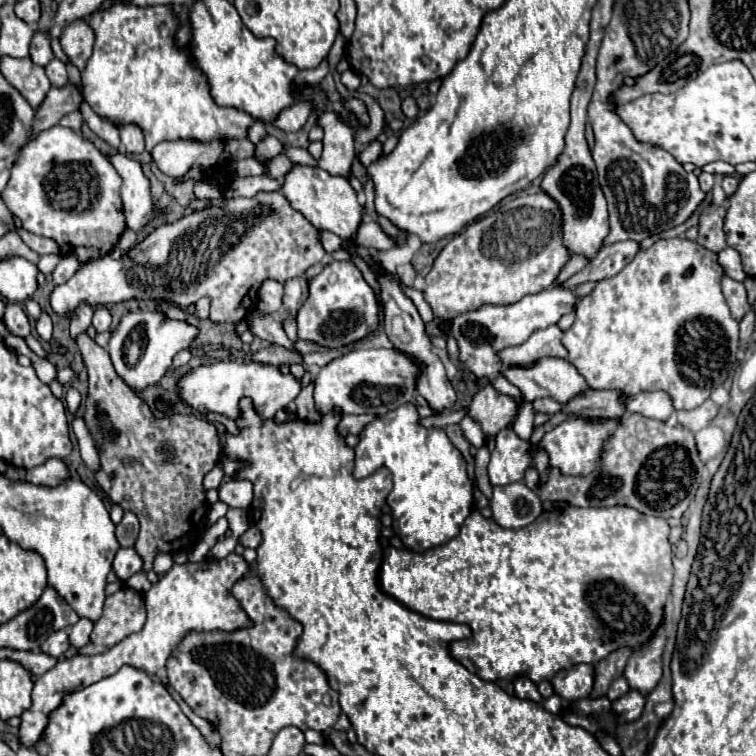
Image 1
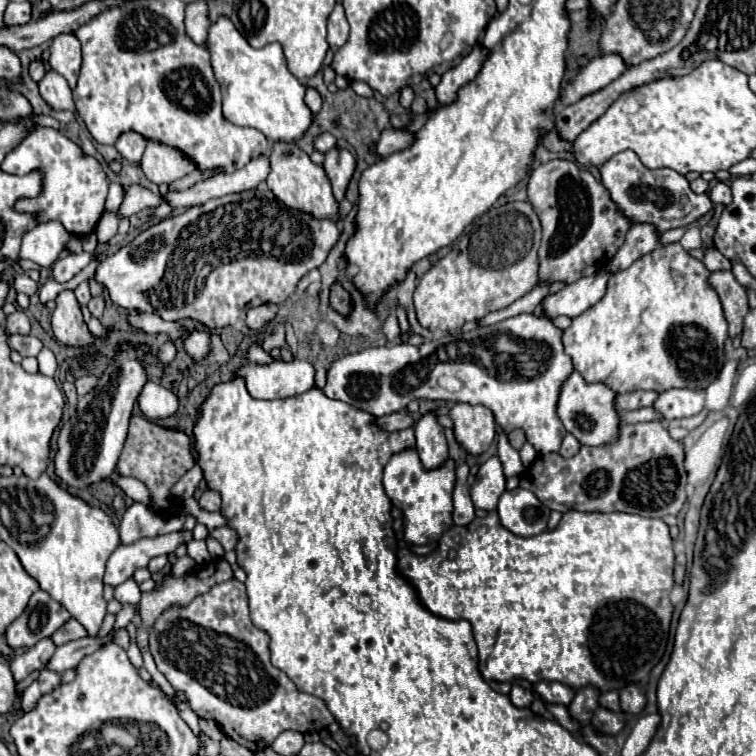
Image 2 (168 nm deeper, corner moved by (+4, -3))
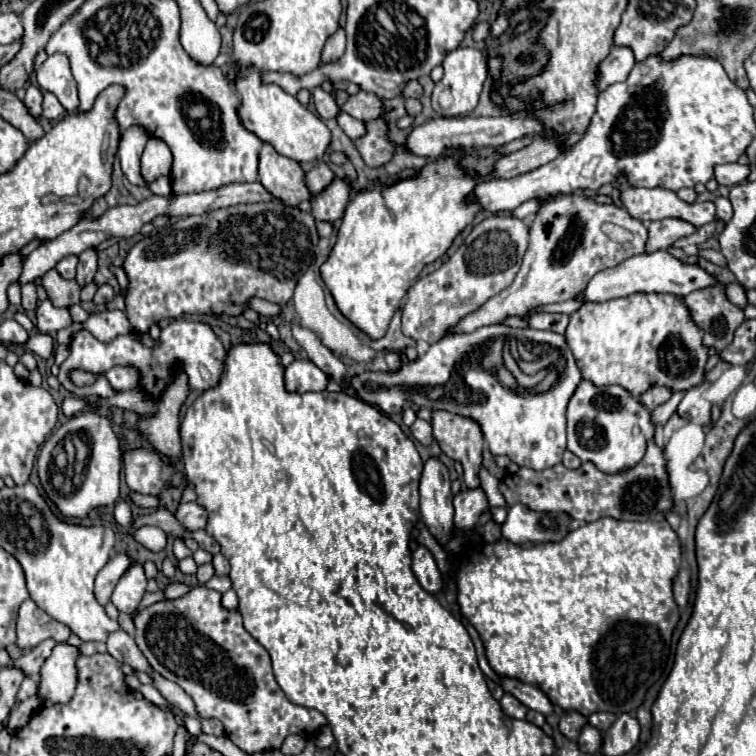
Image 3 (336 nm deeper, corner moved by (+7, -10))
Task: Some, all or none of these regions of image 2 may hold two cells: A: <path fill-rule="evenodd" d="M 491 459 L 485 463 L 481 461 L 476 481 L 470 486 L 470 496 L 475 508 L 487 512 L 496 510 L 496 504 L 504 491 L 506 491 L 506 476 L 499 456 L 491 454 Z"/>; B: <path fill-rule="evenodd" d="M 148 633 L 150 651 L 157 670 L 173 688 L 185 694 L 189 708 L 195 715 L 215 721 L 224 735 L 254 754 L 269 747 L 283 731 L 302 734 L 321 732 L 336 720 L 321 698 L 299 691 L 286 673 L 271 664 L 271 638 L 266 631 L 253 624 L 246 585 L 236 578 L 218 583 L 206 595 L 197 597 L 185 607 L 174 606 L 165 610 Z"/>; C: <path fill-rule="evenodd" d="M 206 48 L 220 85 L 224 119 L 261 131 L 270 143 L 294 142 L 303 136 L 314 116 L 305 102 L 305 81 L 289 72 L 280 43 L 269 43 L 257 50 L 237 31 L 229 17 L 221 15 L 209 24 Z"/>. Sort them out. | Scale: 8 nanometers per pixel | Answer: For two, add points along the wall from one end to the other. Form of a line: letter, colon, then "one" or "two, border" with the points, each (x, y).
A: one
B: one
C: one

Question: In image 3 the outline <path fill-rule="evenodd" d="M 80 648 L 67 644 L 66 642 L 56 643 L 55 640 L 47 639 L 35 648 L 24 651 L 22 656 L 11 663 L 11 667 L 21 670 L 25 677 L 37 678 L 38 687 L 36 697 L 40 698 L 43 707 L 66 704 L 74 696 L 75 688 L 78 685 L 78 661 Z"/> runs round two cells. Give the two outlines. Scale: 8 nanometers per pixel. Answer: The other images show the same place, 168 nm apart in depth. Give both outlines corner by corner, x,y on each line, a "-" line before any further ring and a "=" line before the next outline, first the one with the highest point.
44,640
35,648
24,651
22,656
14,660
10,666
21,670
25,677
38,678
40,667
42,667
44,660
49,657
54,646
56,646
55,640
=
61,642
56,643
49,657
44,660
37,678
36,692
43,707
70,702
78,685
76,661
79,656
78,646

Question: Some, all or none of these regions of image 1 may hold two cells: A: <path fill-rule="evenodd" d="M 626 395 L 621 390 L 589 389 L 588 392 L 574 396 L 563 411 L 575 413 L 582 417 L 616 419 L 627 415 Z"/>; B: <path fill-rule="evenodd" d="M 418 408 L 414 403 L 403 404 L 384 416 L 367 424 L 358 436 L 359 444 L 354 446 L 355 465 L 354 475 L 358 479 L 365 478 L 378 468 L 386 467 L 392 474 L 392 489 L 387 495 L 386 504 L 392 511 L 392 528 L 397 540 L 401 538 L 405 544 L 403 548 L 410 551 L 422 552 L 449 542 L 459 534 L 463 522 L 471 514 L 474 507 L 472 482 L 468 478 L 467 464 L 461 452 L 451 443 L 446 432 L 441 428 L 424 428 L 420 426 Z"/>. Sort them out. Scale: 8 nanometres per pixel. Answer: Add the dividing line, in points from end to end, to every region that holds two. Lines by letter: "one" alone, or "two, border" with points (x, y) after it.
A: one
B: one

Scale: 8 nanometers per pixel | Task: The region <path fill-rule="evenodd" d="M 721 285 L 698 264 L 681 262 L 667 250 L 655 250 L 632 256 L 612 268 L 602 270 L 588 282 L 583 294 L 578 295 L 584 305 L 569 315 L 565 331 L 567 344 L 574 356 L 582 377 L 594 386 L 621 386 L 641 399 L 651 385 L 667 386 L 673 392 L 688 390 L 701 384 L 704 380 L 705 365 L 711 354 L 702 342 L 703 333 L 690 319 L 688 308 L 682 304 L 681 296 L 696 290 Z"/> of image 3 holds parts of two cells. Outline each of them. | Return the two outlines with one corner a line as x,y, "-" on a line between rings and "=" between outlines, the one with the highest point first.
655,250
632,256
612,268
597,273
588,282
583,294
578,295
578,297
584,303
586,301
606,302
637,293
674,294
676,297
681,297
696,290
704,290
718,285
721,285
721,283
716,279
716,276
712,276
710,272
706,272
698,264
681,262
667,250
=
637,293
606,302
586,301
580,309
569,315
565,331
567,344
574,356
582,377
594,386
621,386
641,399
651,385
667,386
673,392
688,390
704,380
705,365
711,354
702,342
703,333
690,319
688,308
682,304
681,297
674,294

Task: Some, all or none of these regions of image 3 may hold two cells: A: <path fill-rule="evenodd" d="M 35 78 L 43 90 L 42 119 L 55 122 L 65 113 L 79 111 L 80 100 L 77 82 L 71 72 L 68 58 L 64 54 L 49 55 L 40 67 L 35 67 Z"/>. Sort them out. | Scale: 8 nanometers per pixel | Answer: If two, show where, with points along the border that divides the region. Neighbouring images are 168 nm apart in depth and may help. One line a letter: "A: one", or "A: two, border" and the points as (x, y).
A: two, border (43, 91), (50, 92), (65, 112)

